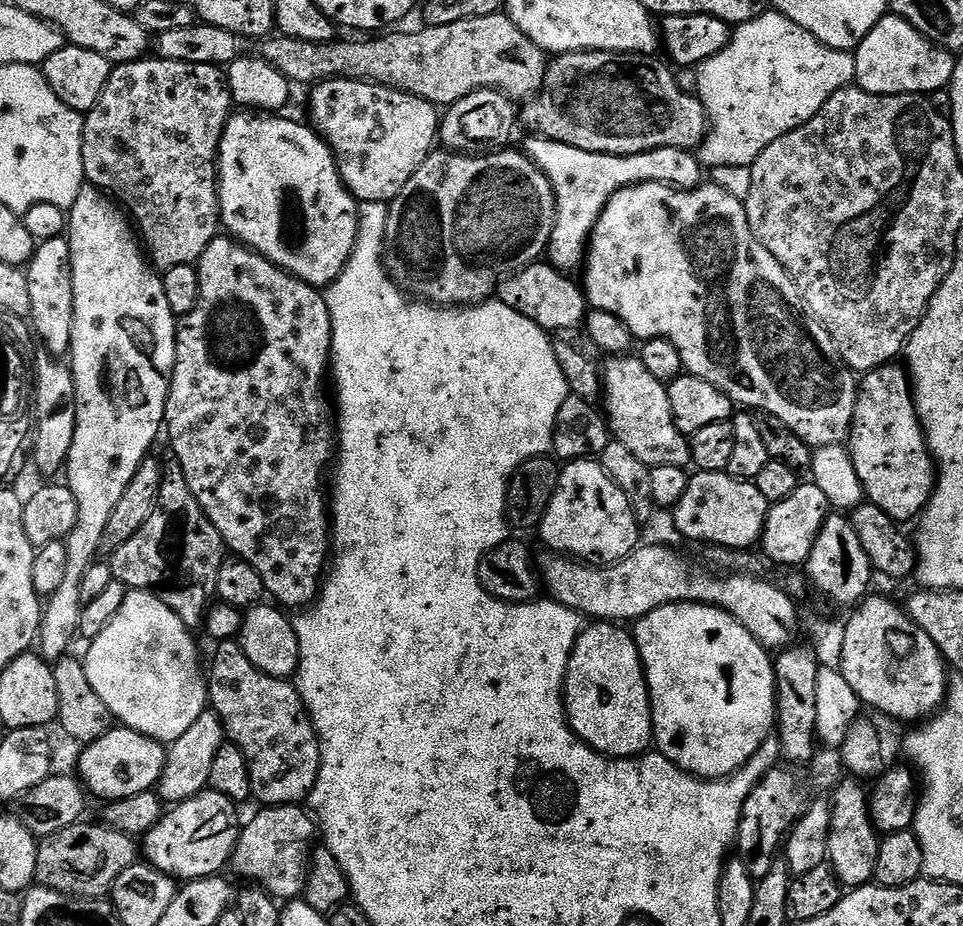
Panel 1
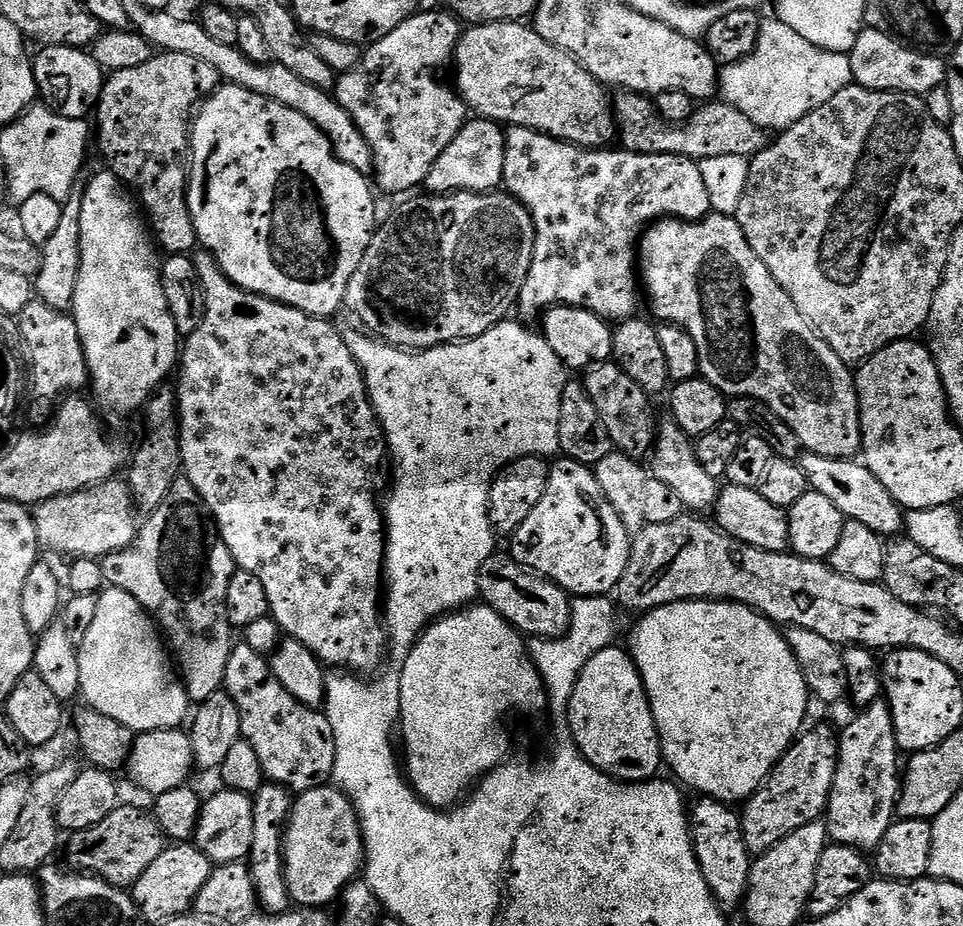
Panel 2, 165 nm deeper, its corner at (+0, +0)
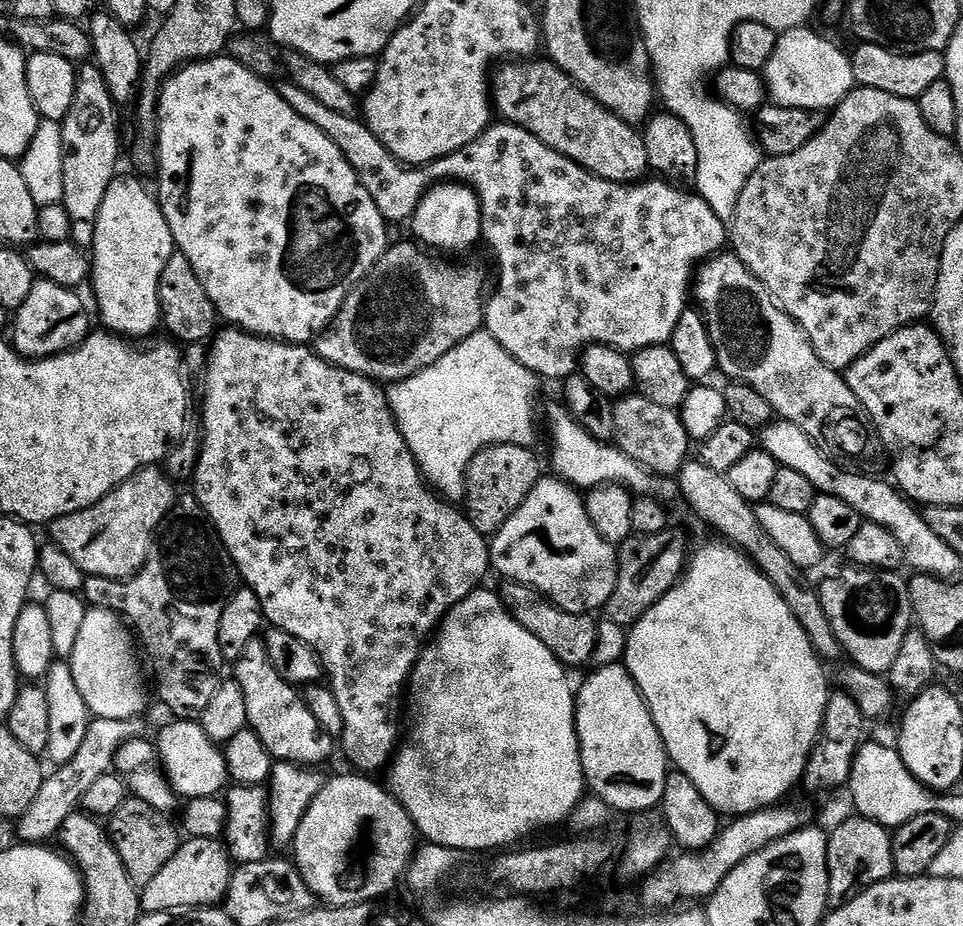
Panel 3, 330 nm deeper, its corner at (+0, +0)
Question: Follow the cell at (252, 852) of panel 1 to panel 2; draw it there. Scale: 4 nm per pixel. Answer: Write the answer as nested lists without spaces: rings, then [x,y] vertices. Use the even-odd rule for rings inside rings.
[[[335,786],[306,790],[295,797],[288,826],[284,829],[284,873],[293,905],[323,909],[337,899],[344,887],[357,879],[362,868],[364,837],[360,835],[360,819],[345,792]]]

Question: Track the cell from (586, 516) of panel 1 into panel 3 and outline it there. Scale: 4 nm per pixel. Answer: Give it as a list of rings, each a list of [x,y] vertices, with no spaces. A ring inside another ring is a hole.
[[[555,474],[541,475],[538,486],[526,494],[526,502],[518,506],[514,514],[498,530],[490,540],[490,564],[504,575],[505,581],[514,584],[528,584],[534,591],[547,596],[553,604],[557,604],[567,612],[596,614],[608,603],[610,594],[614,594],[614,586],[618,582],[617,549],[598,530],[594,530],[594,522],[590,522],[590,514],[586,514],[584,496],[573,488],[567,480],[561,480]]]

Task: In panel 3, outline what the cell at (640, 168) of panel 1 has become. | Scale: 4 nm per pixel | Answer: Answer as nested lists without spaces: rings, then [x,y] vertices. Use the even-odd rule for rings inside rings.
[[[290,82],[279,85],[278,90],[282,98],[290,102],[290,106],[294,106],[294,110],[302,114],[302,118],[306,118],[306,122],[314,122],[314,126],[318,126],[318,130],[322,130],[322,134],[326,134],[326,138],[330,138],[330,142],[334,142],[338,150],[342,150],[342,154],[358,174],[360,184],[366,186],[366,194],[374,198],[374,206],[378,206],[382,218],[389,225],[395,226],[395,224],[402,223],[403,220],[404,223],[411,221],[418,202],[434,184],[459,182],[476,191],[477,196],[480,197],[480,209],[482,210],[482,230],[484,231],[482,240],[485,245],[488,243],[488,248],[492,251],[493,258],[496,259],[494,287],[484,305],[484,328],[499,342],[502,350],[509,352],[518,362],[522,362],[522,366],[526,366],[526,370],[530,370],[535,376],[545,381],[548,379],[562,382],[567,376],[573,375],[577,371],[581,352],[589,344],[609,344],[610,347],[629,354],[642,350],[646,346],[668,344],[674,334],[674,326],[678,326],[678,318],[682,318],[684,309],[689,303],[690,289],[693,287],[694,273],[698,266],[705,260],[711,260],[723,249],[720,248],[723,244],[725,247],[729,243],[730,232],[725,221],[720,220],[714,210],[695,191],[681,190],[677,185],[659,178],[645,178],[639,181],[638,186],[615,184],[606,178],[598,178],[593,172],[587,172],[570,158],[558,154],[558,150],[550,150],[546,142],[534,138],[534,134],[530,134],[525,128],[519,128],[516,124],[493,123],[474,142],[470,142],[462,150],[444,156],[427,166],[409,166],[401,164],[396,157],[390,154],[390,150],[386,150],[386,146],[382,146],[382,142],[378,142],[378,138],[374,138],[374,134],[363,119],[329,110],[322,102],[317,102],[313,96],[306,94],[306,90],[298,90],[298,86]]]

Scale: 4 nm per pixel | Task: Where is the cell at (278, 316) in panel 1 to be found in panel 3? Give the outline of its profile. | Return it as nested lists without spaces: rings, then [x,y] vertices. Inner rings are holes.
[[[231,326],[225,327],[225,329],[225,332],[223,329],[211,341],[208,354],[208,370],[202,380],[202,383],[204,383],[204,420],[202,419],[200,457],[198,458],[198,466],[196,467],[194,477],[194,485],[196,484],[194,495],[196,501],[200,503],[205,514],[212,521],[212,526],[216,529],[216,533],[219,534],[220,541],[224,543],[224,549],[231,554],[232,561],[236,564],[236,571],[239,572],[241,581],[250,590],[254,590],[254,594],[258,594],[258,602],[262,602],[265,621],[273,628],[286,630],[286,634],[294,634],[294,638],[302,638],[302,642],[306,642],[320,655],[320,662],[324,666],[327,687],[331,688],[334,698],[342,710],[344,734],[338,740],[339,751],[340,748],[344,751],[345,758],[356,767],[353,769],[357,773],[376,774],[372,772],[378,771],[379,768],[384,770],[389,767],[390,761],[393,759],[394,753],[401,743],[402,709],[406,704],[406,685],[409,683],[414,666],[420,660],[421,652],[424,651],[429,641],[433,639],[434,633],[439,629],[440,624],[444,621],[450,609],[458,606],[458,602],[465,600],[470,593],[475,592],[477,588],[485,583],[484,575],[490,572],[489,541],[482,534],[478,534],[478,530],[474,530],[474,526],[468,520],[467,515],[455,503],[445,500],[439,492],[433,490],[426,483],[424,475],[420,473],[420,467],[414,458],[414,454],[406,446],[406,442],[400,433],[400,428],[396,425],[392,407],[388,405],[388,397],[385,389],[377,381],[369,380],[367,376],[363,376],[357,372],[351,372],[345,368],[339,368],[330,362],[326,362],[308,344],[285,344],[283,340],[268,340],[264,336],[251,336],[250,333],[242,332],[240,329]]]

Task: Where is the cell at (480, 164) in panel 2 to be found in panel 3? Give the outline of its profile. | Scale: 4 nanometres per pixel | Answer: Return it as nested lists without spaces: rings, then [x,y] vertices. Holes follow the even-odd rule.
[[[441,182],[432,185],[427,194],[418,202],[410,221],[410,227],[417,241],[425,249],[436,254],[452,254],[448,252],[468,252],[477,243],[481,243],[484,231],[482,230],[482,210],[480,209],[480,197],[476,191],[466,184],[459,182]]]

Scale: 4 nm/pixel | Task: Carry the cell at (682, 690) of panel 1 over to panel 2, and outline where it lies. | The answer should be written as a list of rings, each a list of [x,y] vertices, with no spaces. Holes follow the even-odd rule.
[[[679,600],[661,608],[653,608],[651,612],[643,613],[637,620],[640,621],[636,624],[636,633],[632,636],[630,651],[632,659],[636,662],[636,668],[640,671],[640,677],[652,707],[656,729],[660,735],[660,755],[663,763],[667,767],[668,764],[672,767],[671,775],[685,789],[693,788],[694,791],[700,792],[696,794],[701,797],[725,802],[749,800],[760,789],[765,778],[774,770],[774,766],[784,757],[786,750],[796,741],[797,736],[801,735],[805,727],[804,715],[808,712],[810,693],[785,633],[768,617],[760,615],[753,608],[726,600]]]

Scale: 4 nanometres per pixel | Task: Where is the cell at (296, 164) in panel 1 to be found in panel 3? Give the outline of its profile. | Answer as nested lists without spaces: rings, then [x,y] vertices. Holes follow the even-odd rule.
[[[228,54],[213,56],[211,60],[197,60],[194,64],[186,64],[164,83],[164,87],[160,90],[160,101],[156,104],[156,135],[154,137],[158,149],[158,177],[160,176],[158,201],[161,210],[165,214],[166,222],[169,223],[175,251],[186,257],[190,262],[190,266],[194,266],[194,274],[198,274],[198,282],[202,282],[206,294],[210,294],[210,302],[214,302],[217,317],[221,321],[228,320],[224,322],[227,322],[231,327],[240,329],[242,332],[250,333],[251,336],[264,336],[268,340],[283,340],[285,344],[308,344],[309,341],[327,329],[333,318],[338,314],[342,302],[346,302],[349,294],[367,278],[373,266],[380,261],[382,254],[390,246],[390,239],[388,240],[390,228],[382,218],[378,206],[374,206],[374,198],[370,198],[370,194],[366,194],[366,186],[360,184],[358,174],[352,169],[350,162],[342,154],[342,150],[338,150],[338,146],[334,146],[334,142],[330,142],[330,138],[326,138],[326,134],[322,134],[322,130],[318,130],[318,126],[314,126],[314,122],[306,122],[306,118],[302,118],[302,114],[298,114],[298,110],[294,110],[294,106],[290,106],[290,102],[286,102],[279,90],[275,87],[271,88],[272,86],[269,81],[262,79],[258,74],[246,70],[246,66],[242,66]]]

